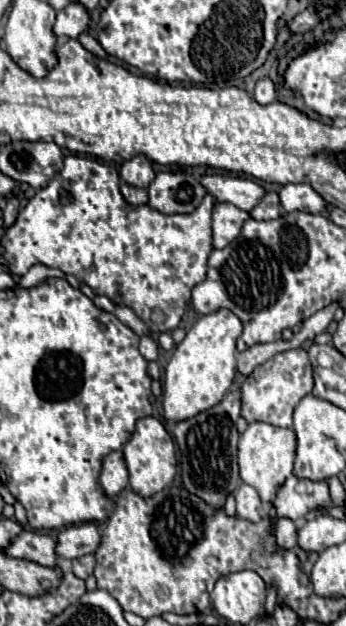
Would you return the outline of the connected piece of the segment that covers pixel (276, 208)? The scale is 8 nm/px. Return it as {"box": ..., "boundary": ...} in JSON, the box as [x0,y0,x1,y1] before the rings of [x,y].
{"box":[250,192,280,220],"boundary":[[[268,192],[262,202],[250,212],[254,220],[274,220],[280,216],[280,198],[276,192]]]}

